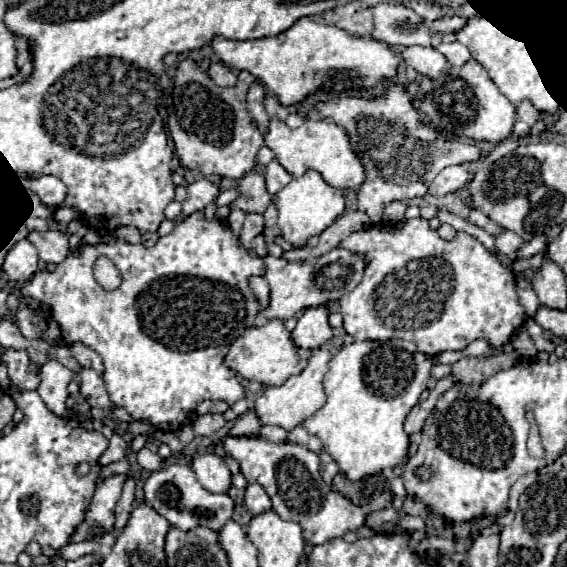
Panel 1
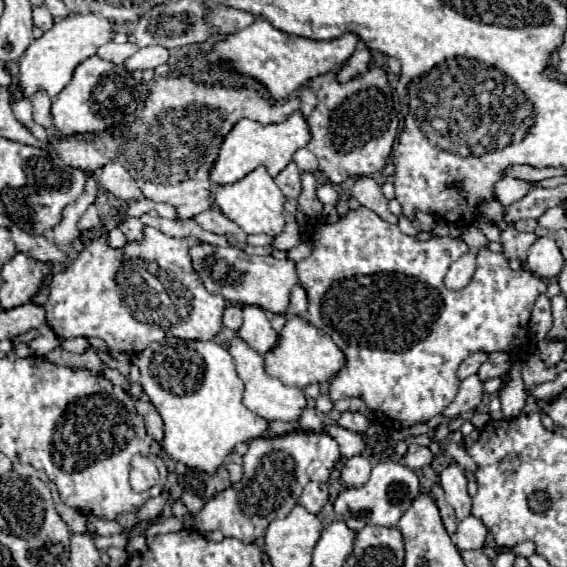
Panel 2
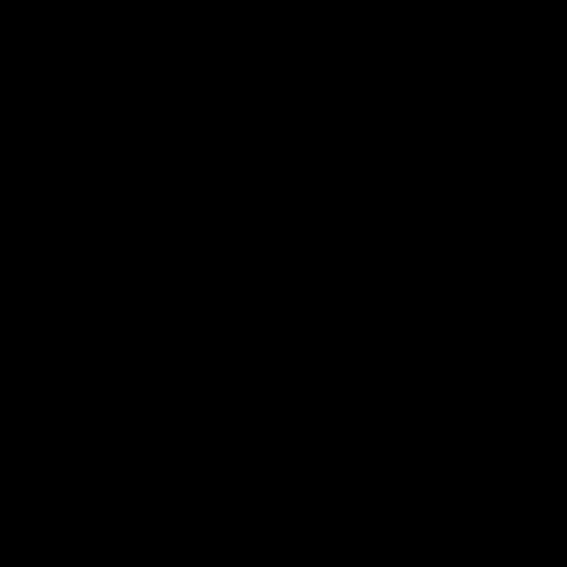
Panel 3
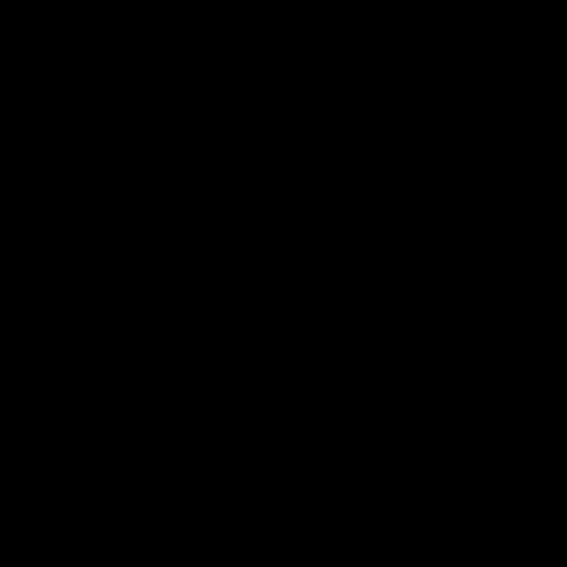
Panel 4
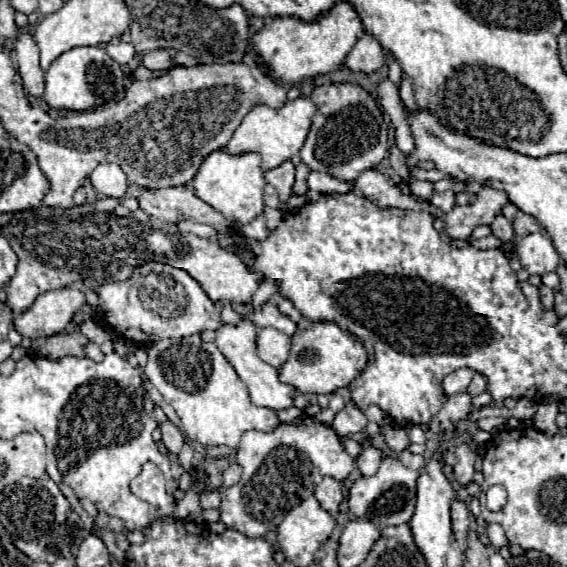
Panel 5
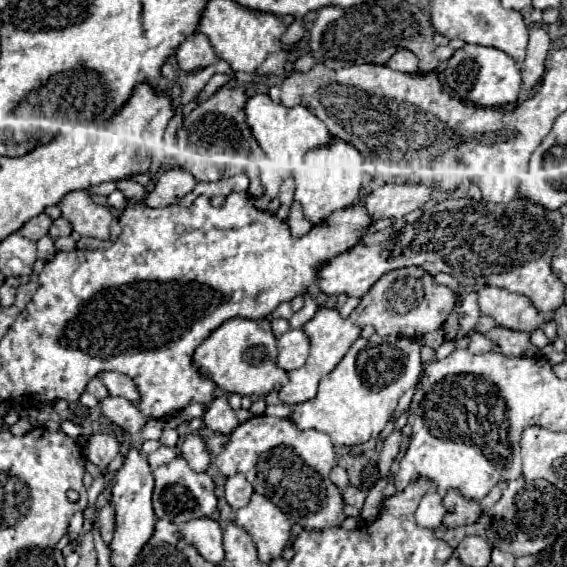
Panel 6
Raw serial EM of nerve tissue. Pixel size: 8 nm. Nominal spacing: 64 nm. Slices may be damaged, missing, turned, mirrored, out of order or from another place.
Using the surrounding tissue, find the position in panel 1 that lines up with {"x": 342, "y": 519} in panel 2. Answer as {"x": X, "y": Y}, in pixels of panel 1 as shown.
{"x": 224, "y": 519}

